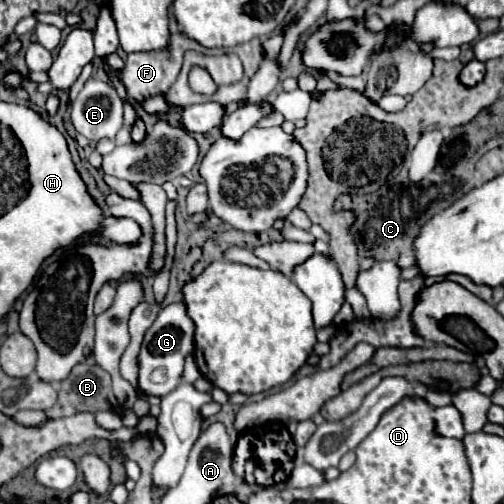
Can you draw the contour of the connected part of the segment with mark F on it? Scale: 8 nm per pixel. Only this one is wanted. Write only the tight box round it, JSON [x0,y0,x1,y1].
[119,34,223,102]

